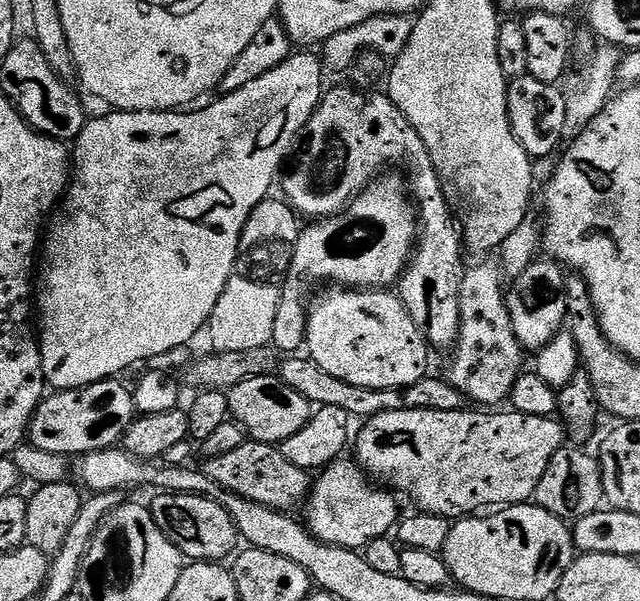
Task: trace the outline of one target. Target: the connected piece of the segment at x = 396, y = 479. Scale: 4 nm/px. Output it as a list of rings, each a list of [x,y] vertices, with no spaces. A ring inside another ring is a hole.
[[[395,410],[370,416],[362,423],[365,425],[361,433],[358,436],[356,433],[355,459],[365,475],[376,483],[402,497],[409,496],[416,511],[445,516],[450,522],[498,506],[530,503],[539,486],[539,478],[543,478],[543,470],[547,470],[547,462],[551,462],[553,455],[566,443],[566,432],[561,420],[512,410],[473,411],[477,412]]]

